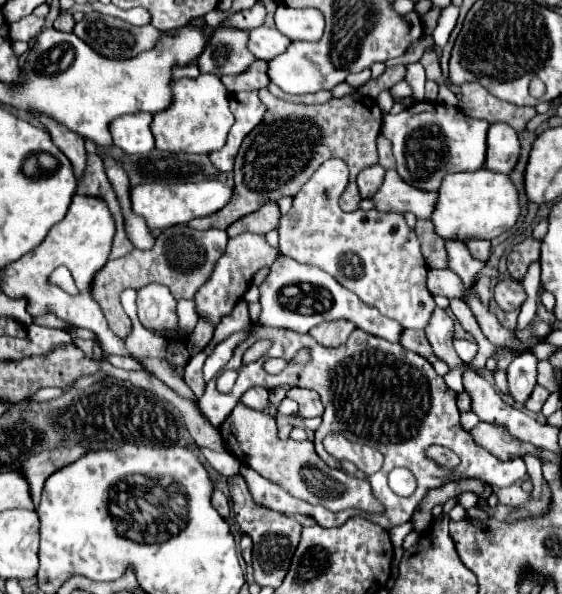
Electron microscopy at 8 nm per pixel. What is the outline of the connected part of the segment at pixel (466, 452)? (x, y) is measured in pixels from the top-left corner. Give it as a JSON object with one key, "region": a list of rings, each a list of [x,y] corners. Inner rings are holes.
{"region":[[[254,325],[248,339],[234,349],[234,355],[224,369],[232,369],[238,373],[238,385],[234,385],[232,393],[224,395],[216,389],[216,385],[208,383],[204,395],[198,399],[200,409],[204,411],[204,415],[210,419],[214,427],[220,427],[226,421],[232,407],[238,403],[238,397],[250,387],[264,387],[268,391],[276,389],[274,385],[306,387],[306,389],[314,389],[320,395],[324,405],[322,425],[318,427],[316,439],[314,439],[316,451],[322,459],[330,461],[330,455],[322,447],[324,437],[330,433],[340,433],[348,441],[358,441],[358,443],[376,447],[386,461],[384,461],[384,467],[368,479],[372,479],[370,485],[374,495],[386,505],[386,513],[380,517],[368,515],[368,519],[378,521],[384,529],[392,529],[396,525],[410,521],[412,513],[416,511],[424,495],[430,489],[444,485],[446,481],[480,479],[492,487],[508,487],[526,477],[526,463],[522,459],[498,461],[492,453],[482,449],[468,431],[462,429],[460,411],[456,407],[456,393],[444,383],[440,375],[436,375],[434,367],[424,357],[412,351],[406,351],[400,343],[390,343],[386,339],[380,339],[366,331],[356,329],[350,335],[348,343],[336,349],[330,349],[316,343],[310,333],[298,335],[296,331]],[[262,337],[268,337],[270,341],[274,341],[274,345],[268,351],[268,357],[280,357],[288,361],[288,367],[276,375],[264,373],[262,361],[252,361],[252,363],[242,361],[248,345],[256,343]],[[304,345],[312,349],[312,359],[306,365],[292,363],[294,353]],[[376,351],[378,351],[378,361],[376,361]],[[430,445],[444,445],[452,449],[460,457],[460,465],[454,469],[446,469],[434,463],[426,455],[426,449]],[[394,467],[406,467],[418,479],[418,487],[410,497],[400,497],[392,493],[392,489],[388,487],[388,473]]]}

